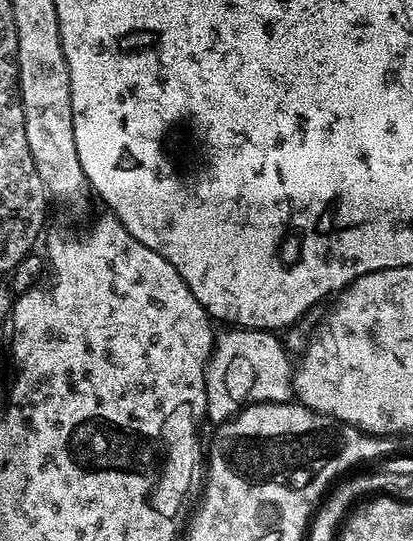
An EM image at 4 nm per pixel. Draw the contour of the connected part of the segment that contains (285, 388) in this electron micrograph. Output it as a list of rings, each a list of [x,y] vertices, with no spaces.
[[[229,327],[226,333],[218,332],[215,337],[215,348],[209,354],[209,361],[205,365],[205,411],[208,420],[220,423],[229,420],[238,410],[245,408],[253,388],[257,388],[258,402],[279,401],[288,402],[291,397],[291,361],[285,354],[285,349],[276,341],[272,332],[263,329],[242,329]]]

